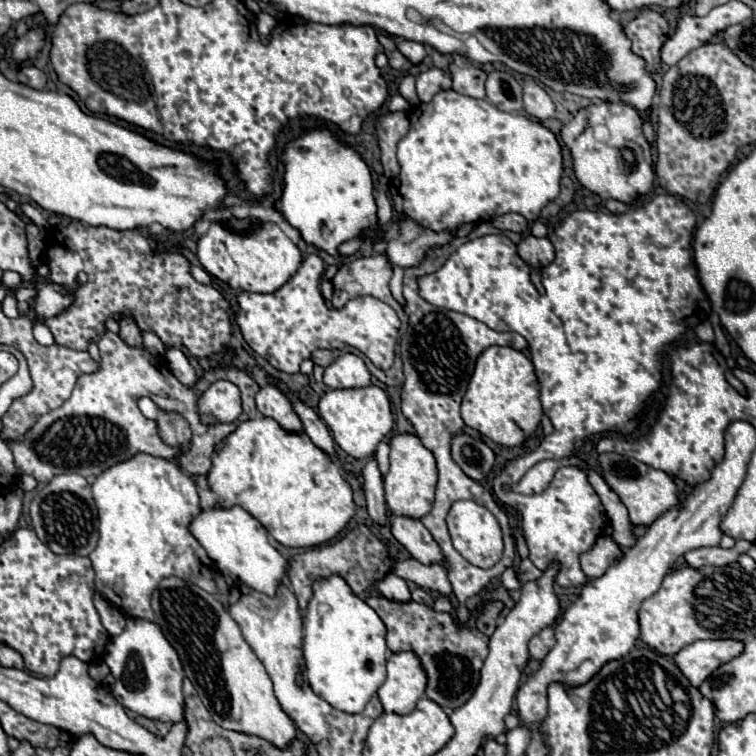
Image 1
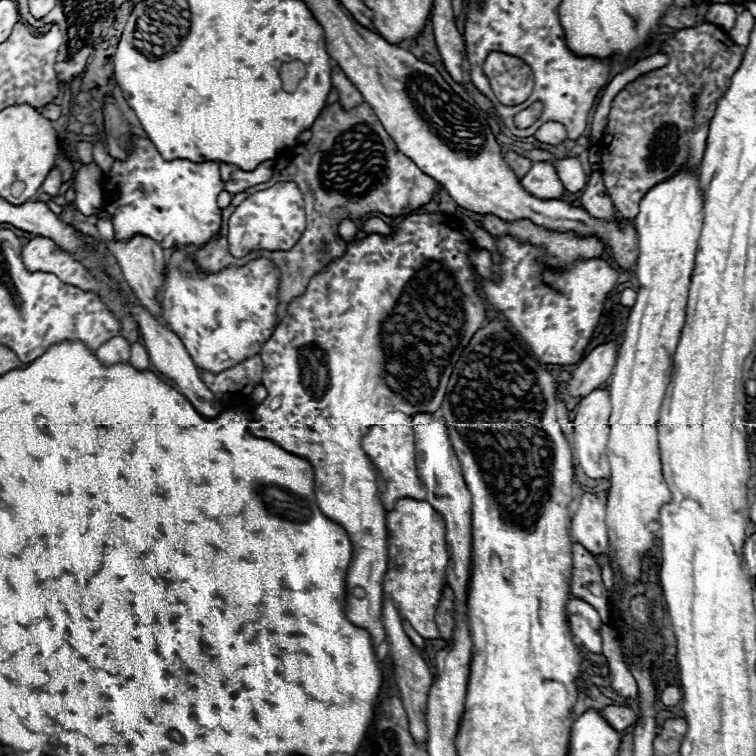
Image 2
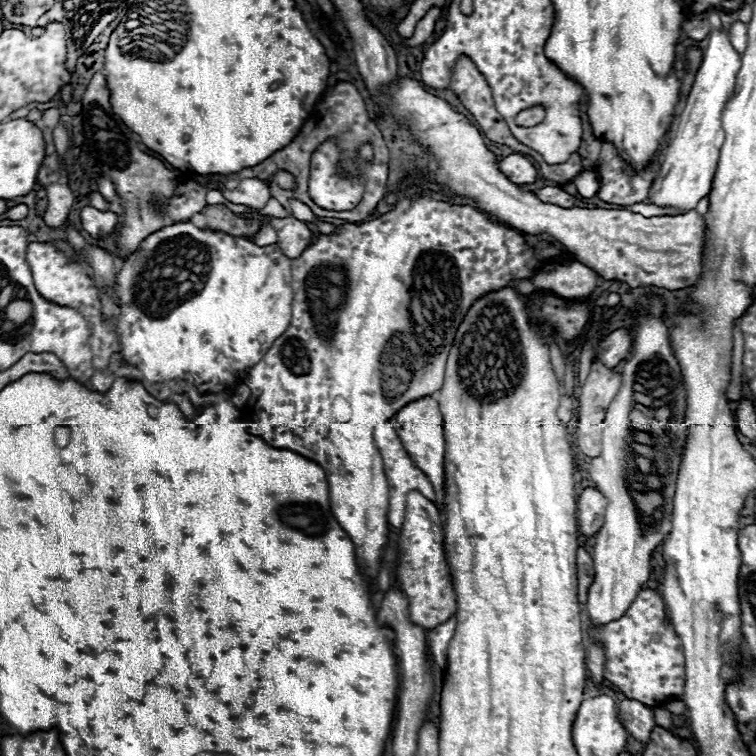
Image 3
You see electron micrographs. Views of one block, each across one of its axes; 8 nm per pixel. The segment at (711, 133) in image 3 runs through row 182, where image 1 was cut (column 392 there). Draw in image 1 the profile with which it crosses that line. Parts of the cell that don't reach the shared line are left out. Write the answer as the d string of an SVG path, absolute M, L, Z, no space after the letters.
M414 652L390 654L386 664L386 680L378 688L384 712L410 714L426 690L426 672Z

